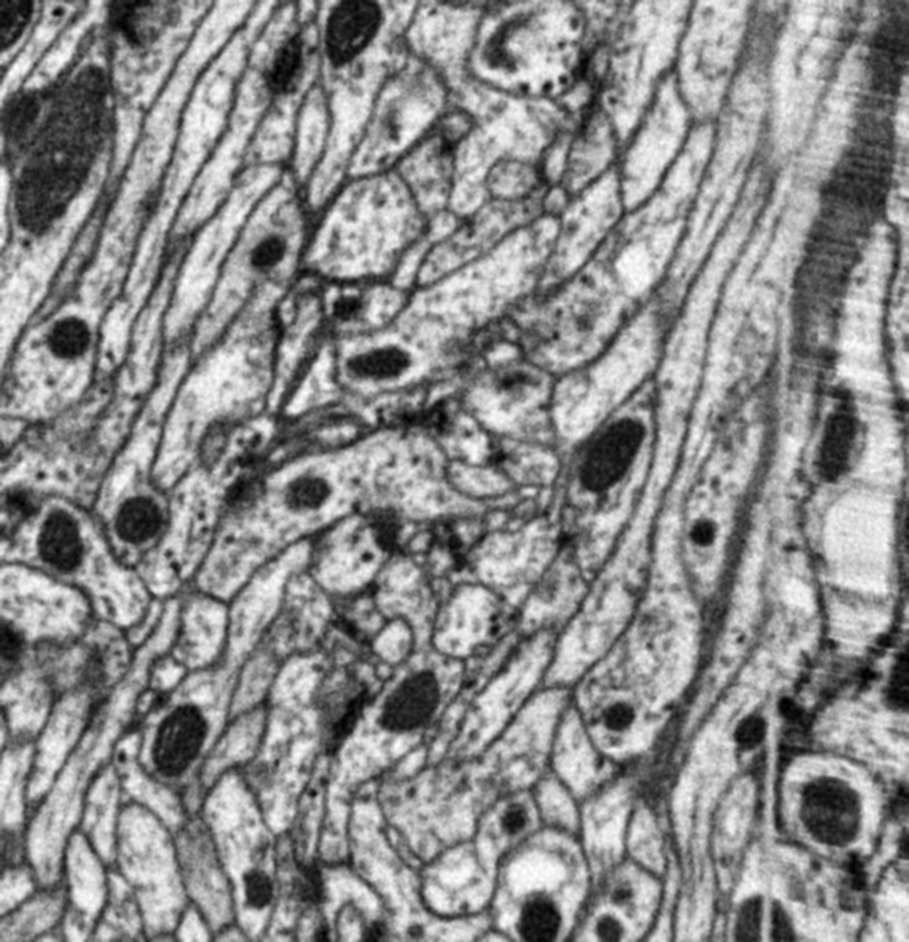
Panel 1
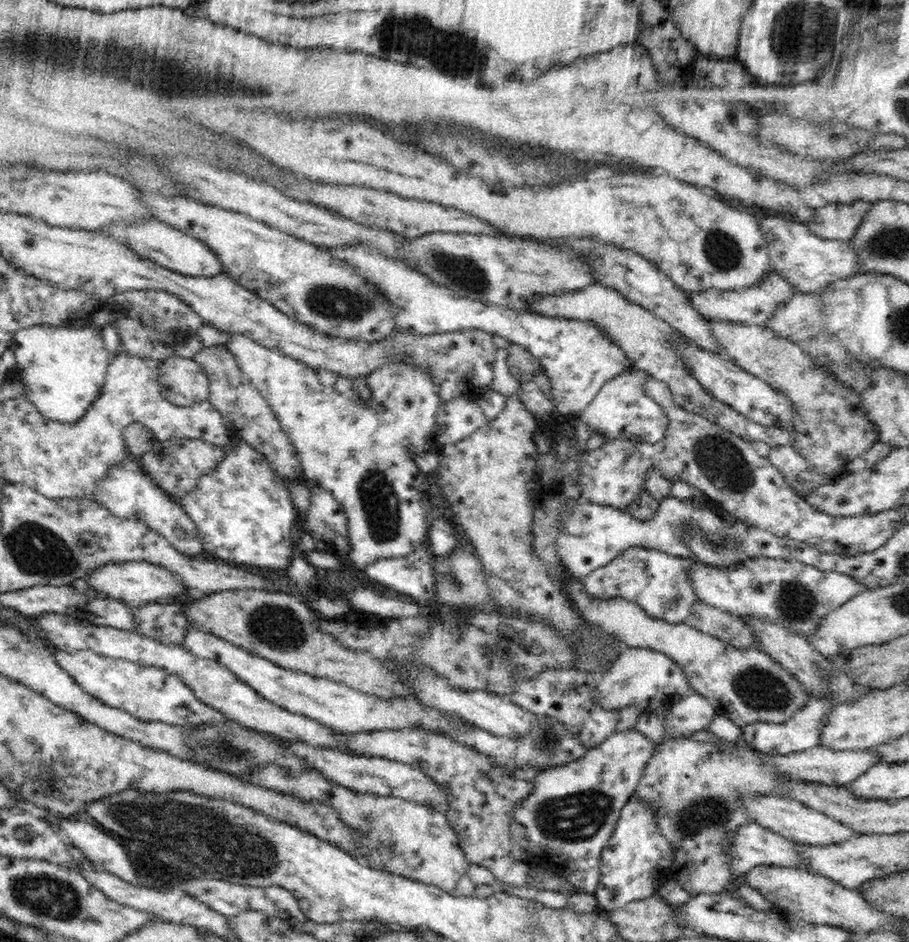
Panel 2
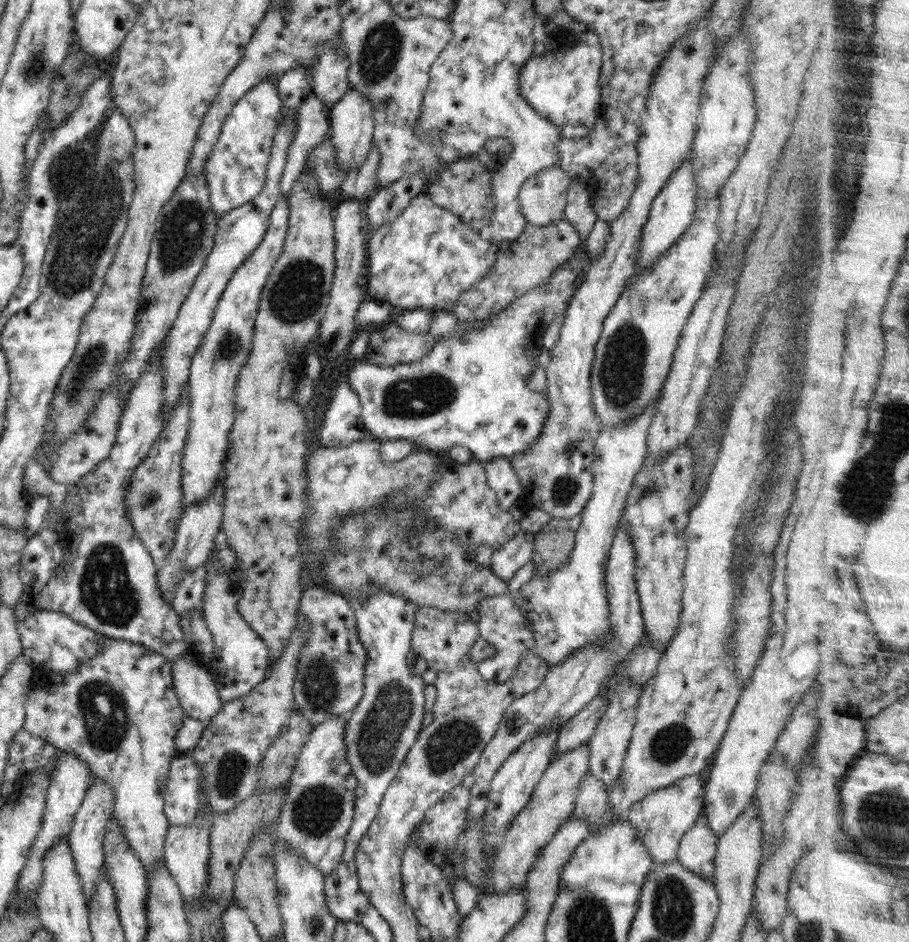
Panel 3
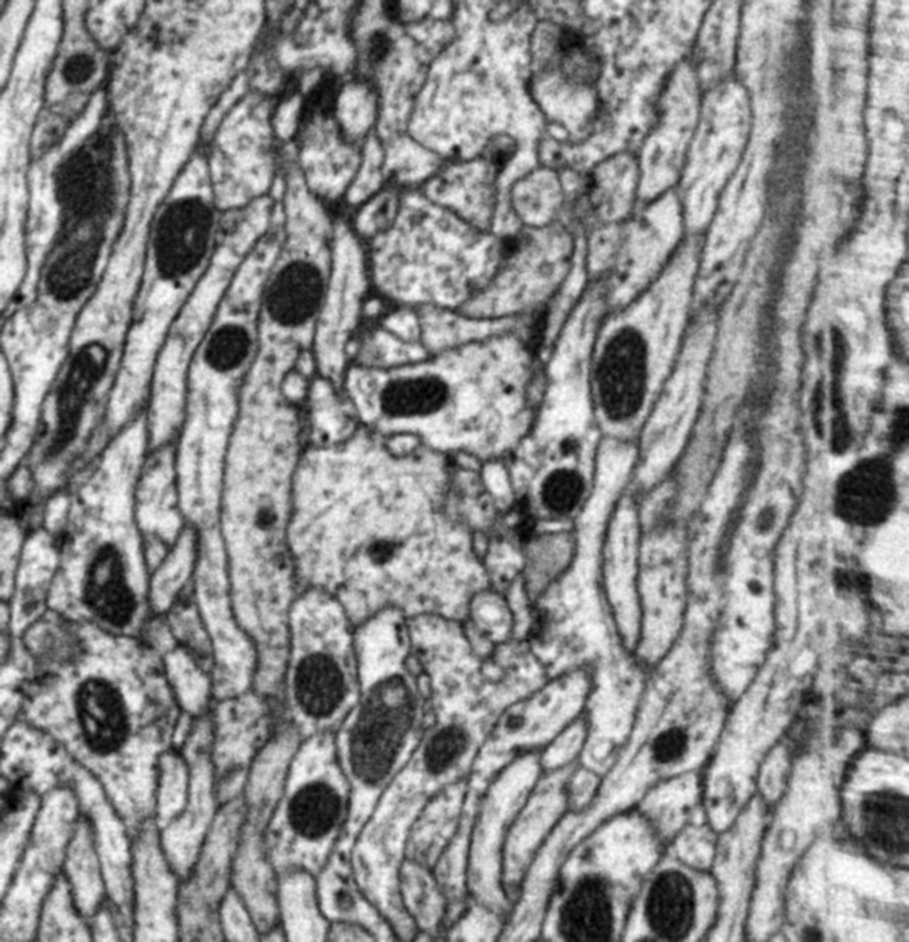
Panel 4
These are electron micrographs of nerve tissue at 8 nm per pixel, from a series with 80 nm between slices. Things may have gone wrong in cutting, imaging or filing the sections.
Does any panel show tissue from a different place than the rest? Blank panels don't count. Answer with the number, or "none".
none

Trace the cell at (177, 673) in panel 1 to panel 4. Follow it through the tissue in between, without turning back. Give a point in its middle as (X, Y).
(192, 689)

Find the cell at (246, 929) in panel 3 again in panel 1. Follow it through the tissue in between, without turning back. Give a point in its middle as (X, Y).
(194, 935)

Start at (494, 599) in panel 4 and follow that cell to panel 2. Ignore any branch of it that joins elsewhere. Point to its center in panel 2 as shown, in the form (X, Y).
(622, 409)

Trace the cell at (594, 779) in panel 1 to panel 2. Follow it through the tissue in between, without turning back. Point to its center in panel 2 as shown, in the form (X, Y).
(754, 305)

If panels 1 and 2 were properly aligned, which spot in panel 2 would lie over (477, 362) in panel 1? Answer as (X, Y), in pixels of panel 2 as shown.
(373, 408)

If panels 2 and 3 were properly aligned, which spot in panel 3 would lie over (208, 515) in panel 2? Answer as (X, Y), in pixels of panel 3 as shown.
(414, 224)

